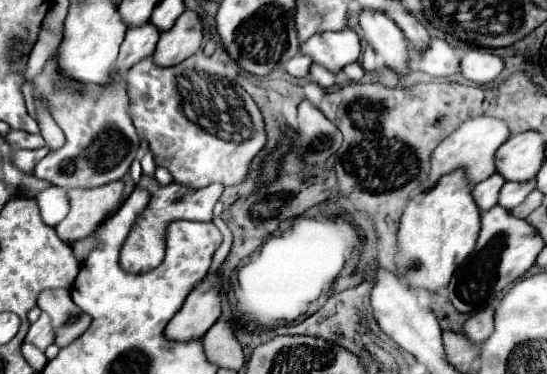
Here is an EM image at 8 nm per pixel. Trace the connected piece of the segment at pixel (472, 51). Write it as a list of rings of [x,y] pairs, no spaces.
[[[466,45],[460,57],[462,75],[474,83],[492,83],[502,69],[504,63],[498,55],[488,53],[486,49],[480,49],[476,45]]]

